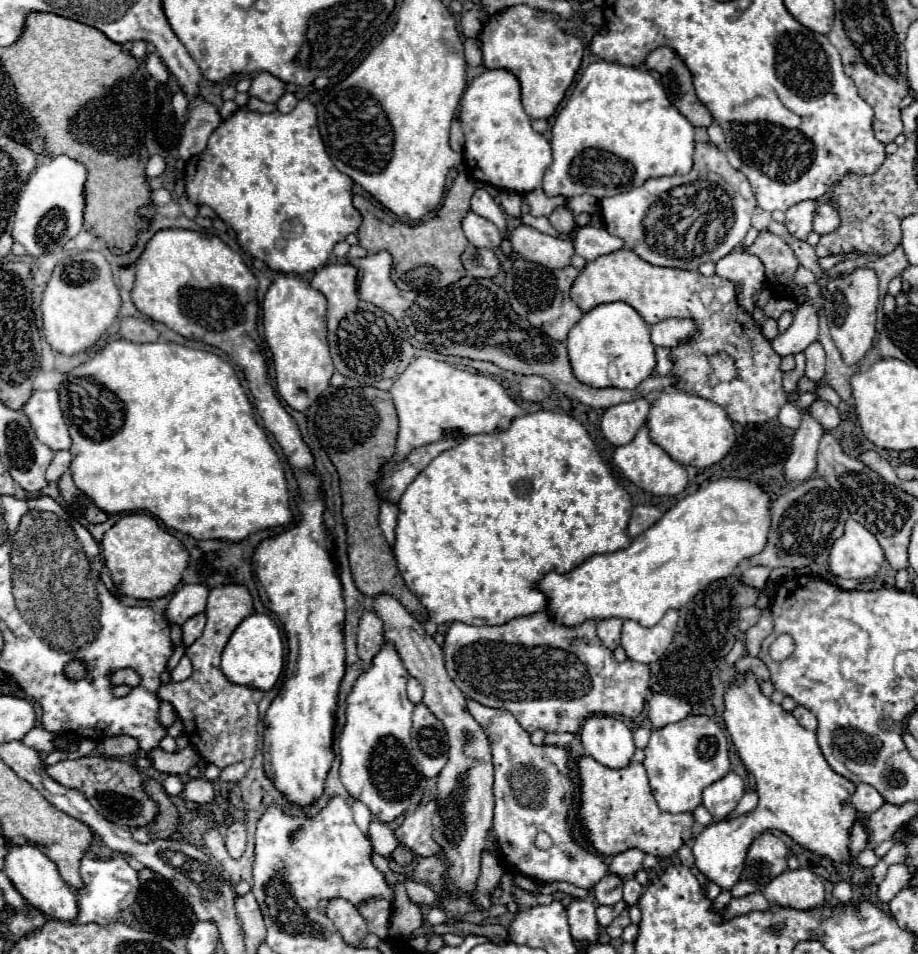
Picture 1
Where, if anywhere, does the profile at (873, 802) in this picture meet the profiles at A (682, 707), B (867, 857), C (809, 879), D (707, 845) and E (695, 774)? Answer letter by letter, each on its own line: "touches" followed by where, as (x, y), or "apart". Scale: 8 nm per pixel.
A: apart
B: apart
C: apart
D: touches (854, 804)
E: apart

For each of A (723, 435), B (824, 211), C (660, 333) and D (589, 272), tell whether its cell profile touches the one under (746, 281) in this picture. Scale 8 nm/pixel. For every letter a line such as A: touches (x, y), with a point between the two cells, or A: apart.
A: apart
B: apart
C: apart
D: touches (737, 290)

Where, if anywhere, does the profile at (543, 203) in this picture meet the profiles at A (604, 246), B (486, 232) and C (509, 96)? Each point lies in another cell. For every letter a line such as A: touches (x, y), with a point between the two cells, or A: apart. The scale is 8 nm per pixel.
A: apart
B: apart
C: touches (532, 190)

